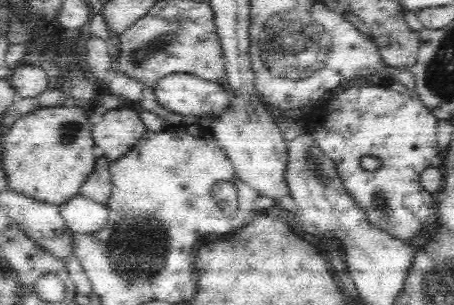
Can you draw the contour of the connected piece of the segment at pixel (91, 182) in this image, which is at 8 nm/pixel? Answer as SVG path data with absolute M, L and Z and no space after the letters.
M102 155L98 156L94 171L86 178L80 188L79 195L105 204L111 196L112 178L109 164L111 162Z

